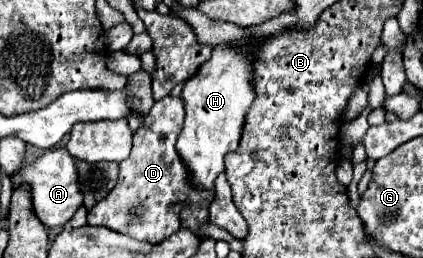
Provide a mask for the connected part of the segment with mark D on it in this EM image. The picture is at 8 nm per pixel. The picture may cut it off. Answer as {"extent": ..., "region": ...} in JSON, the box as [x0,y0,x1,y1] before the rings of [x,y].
{"extent":[87,96,213,242],"region":[[[167,96],[157,100],[145,114],[143,130],[133,134],[129,158],[119,162],[119,180],[115,188],[95,204],[87,214],[87,224],[105,226],[119,234],[127,234],[141,242],[163,242],[181,228],[181,212],[187,204],[207,208],[213,190],[199,190],[191,182],[191,172],[175,150],[177,136],[183,128],[183,98]]]}

